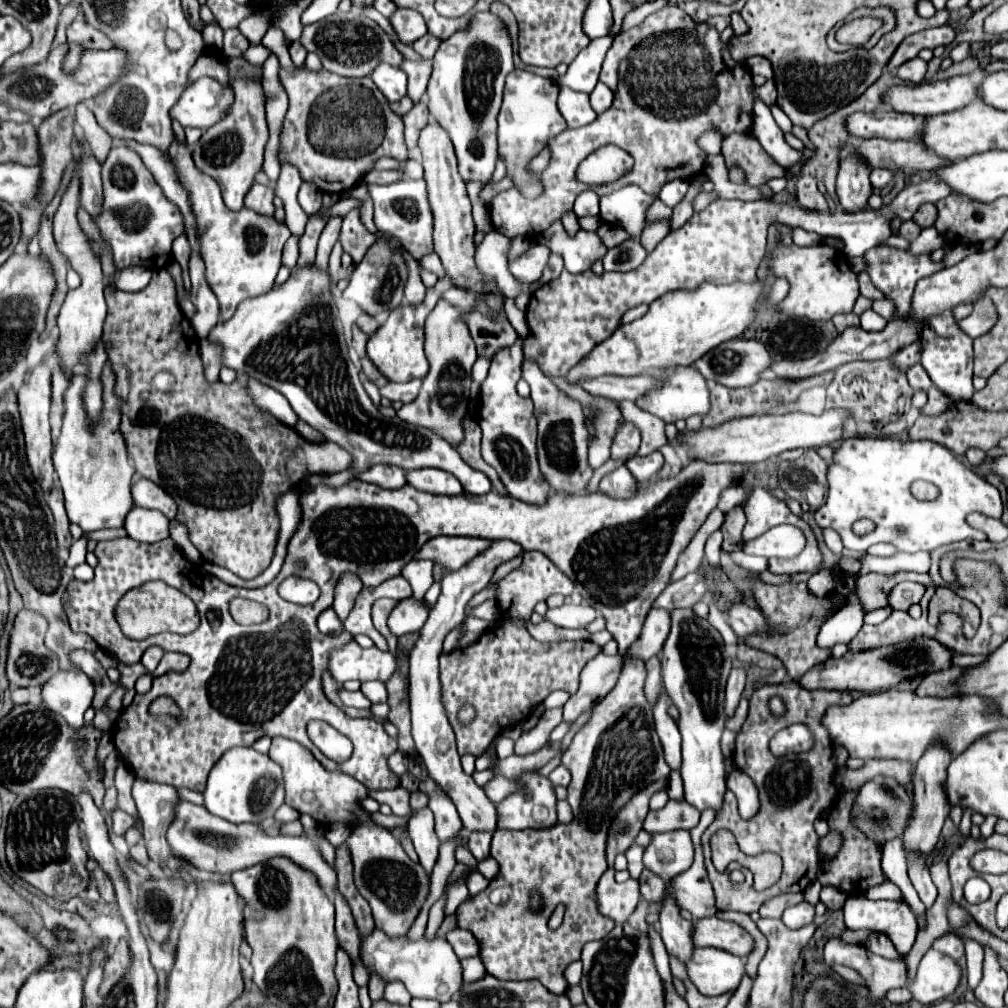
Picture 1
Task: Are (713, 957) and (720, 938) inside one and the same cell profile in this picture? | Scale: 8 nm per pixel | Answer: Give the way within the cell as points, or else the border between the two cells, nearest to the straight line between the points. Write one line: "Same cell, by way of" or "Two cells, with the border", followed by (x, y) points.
Two cells, with the border (695, 948), (719, 948), (719, 950), (726, 950), (727, 952), (734, 954), (735, 956), (740, 956), (741, 958), (746, 959)

